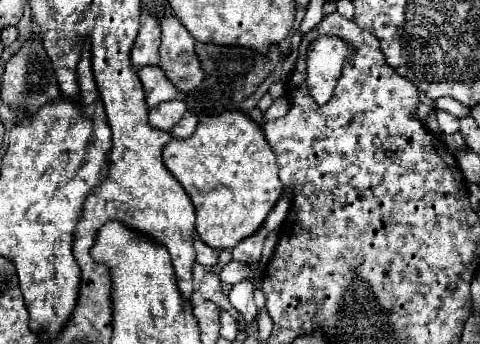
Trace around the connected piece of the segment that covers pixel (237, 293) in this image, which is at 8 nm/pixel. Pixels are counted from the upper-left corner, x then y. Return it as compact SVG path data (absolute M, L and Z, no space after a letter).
M246 280L246 282L234 284L232 292L228 296L230 304L242 314L246 324L250 324L256 318L256 314L258 314L258 308L256 308L256 304L252 300L252 292L254 292L254 284L250 280Z

